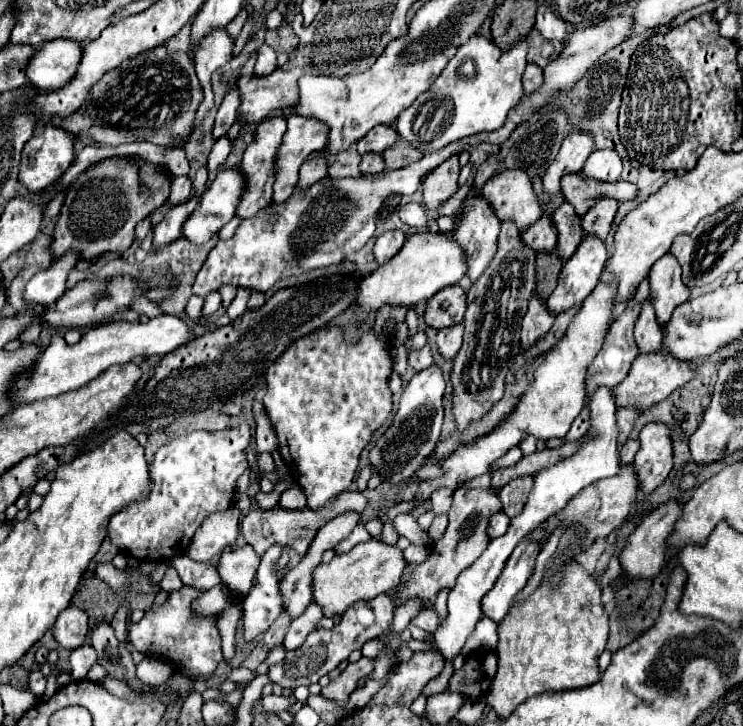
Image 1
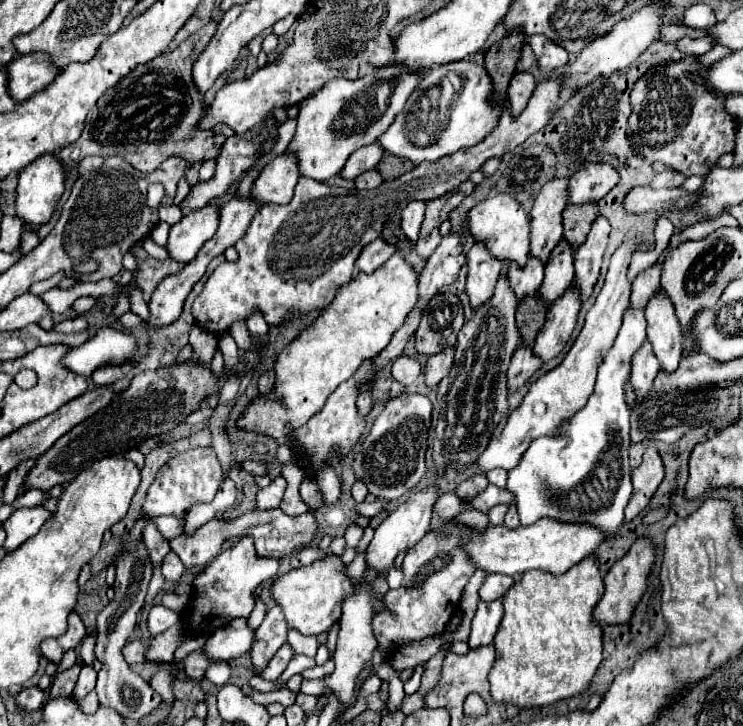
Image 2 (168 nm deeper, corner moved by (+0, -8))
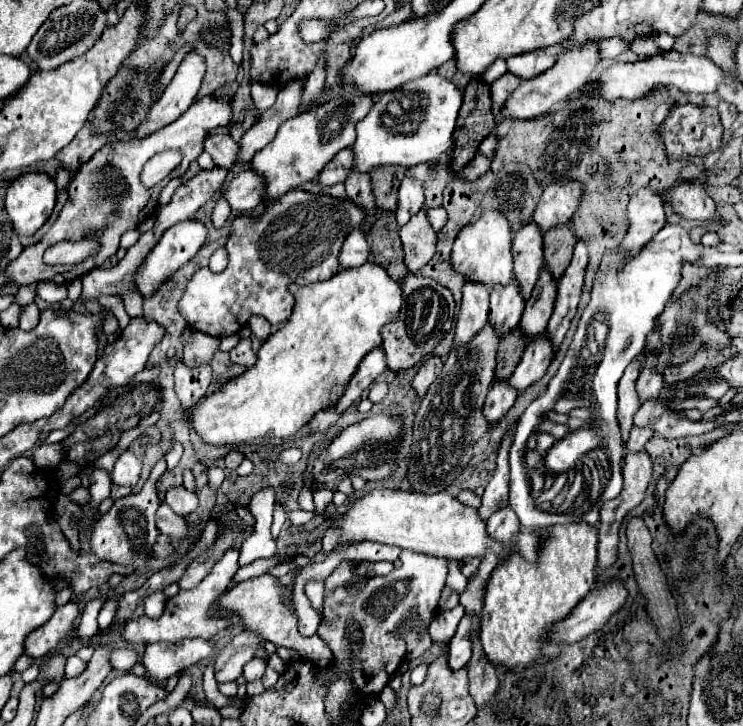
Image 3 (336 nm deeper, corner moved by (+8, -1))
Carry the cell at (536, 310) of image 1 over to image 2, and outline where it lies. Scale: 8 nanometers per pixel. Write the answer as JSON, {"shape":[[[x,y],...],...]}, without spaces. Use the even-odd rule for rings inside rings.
{"shape":[[[516,349],[512,363],[508,367],[508,393],[514,393],[518,387],[522,387],[536,371],[540,369],[540,359],[534,357],[532,349]]]}

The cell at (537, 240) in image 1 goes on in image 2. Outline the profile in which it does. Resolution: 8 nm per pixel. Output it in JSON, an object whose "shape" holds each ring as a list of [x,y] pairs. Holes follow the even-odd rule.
{"shape":[[[530,257],[524,269],[516,269],[516,265],[508,265],[506,277],[518,303],[522,303],[526,297],[532,297],[538,293],[538,287],[544,277],[544,265],[540,265],[540,261],[536,261],[534,257]]]}

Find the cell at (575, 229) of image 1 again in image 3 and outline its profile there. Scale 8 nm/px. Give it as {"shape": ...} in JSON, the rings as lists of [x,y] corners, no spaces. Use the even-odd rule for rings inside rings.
{"shape":[[[542,270],[532,290],[532,296],[526,300],[526,308],[520,320],[520,328],[524,330],[526,338],[534,338],[546,330],[554,310],[556,292],[558,292],[558,282],[552,278],[552,274]]]}

